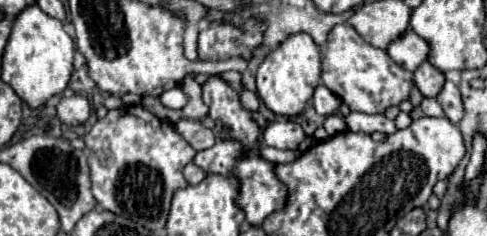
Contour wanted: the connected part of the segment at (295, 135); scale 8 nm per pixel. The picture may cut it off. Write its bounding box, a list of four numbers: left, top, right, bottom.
[264,121,304,149]

